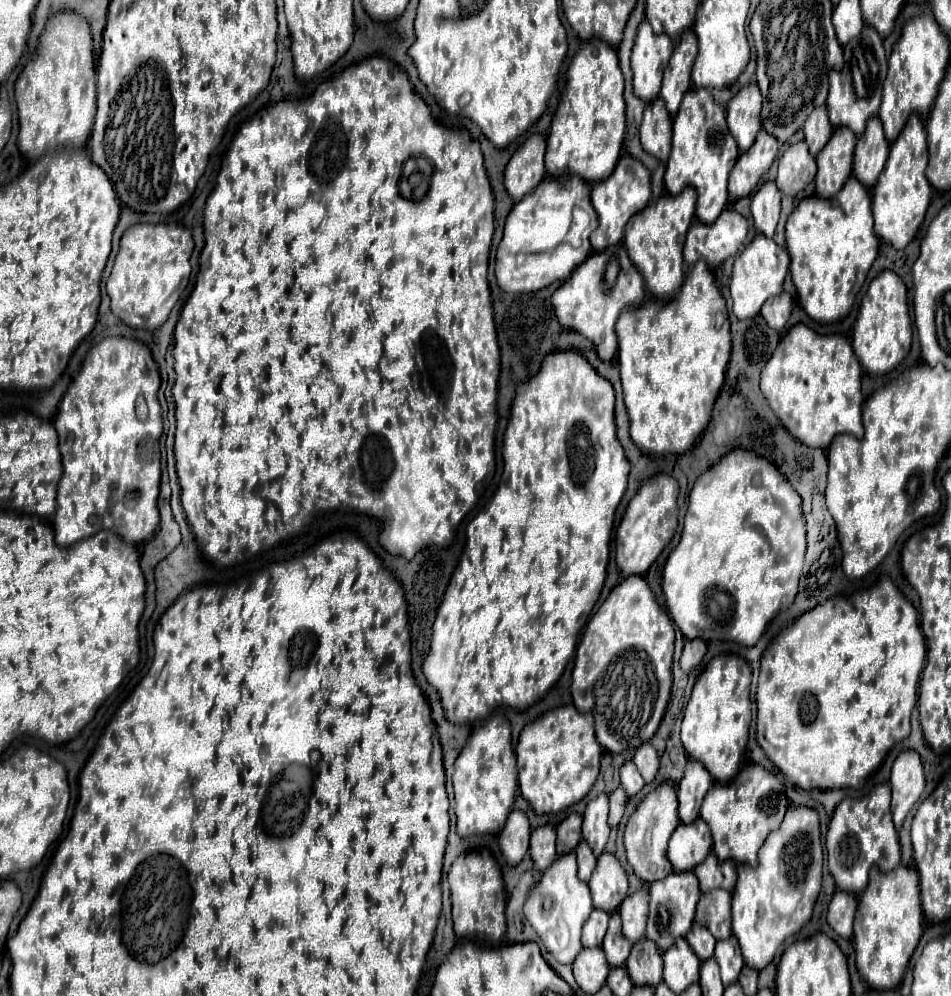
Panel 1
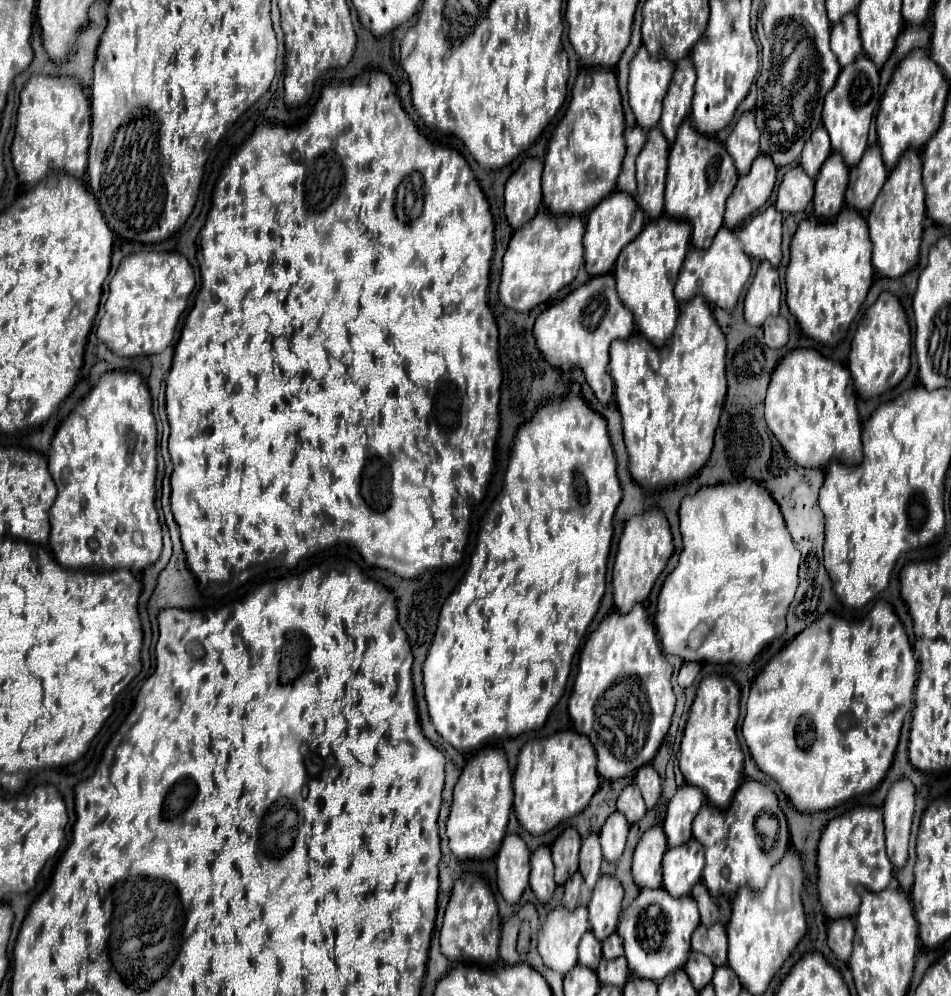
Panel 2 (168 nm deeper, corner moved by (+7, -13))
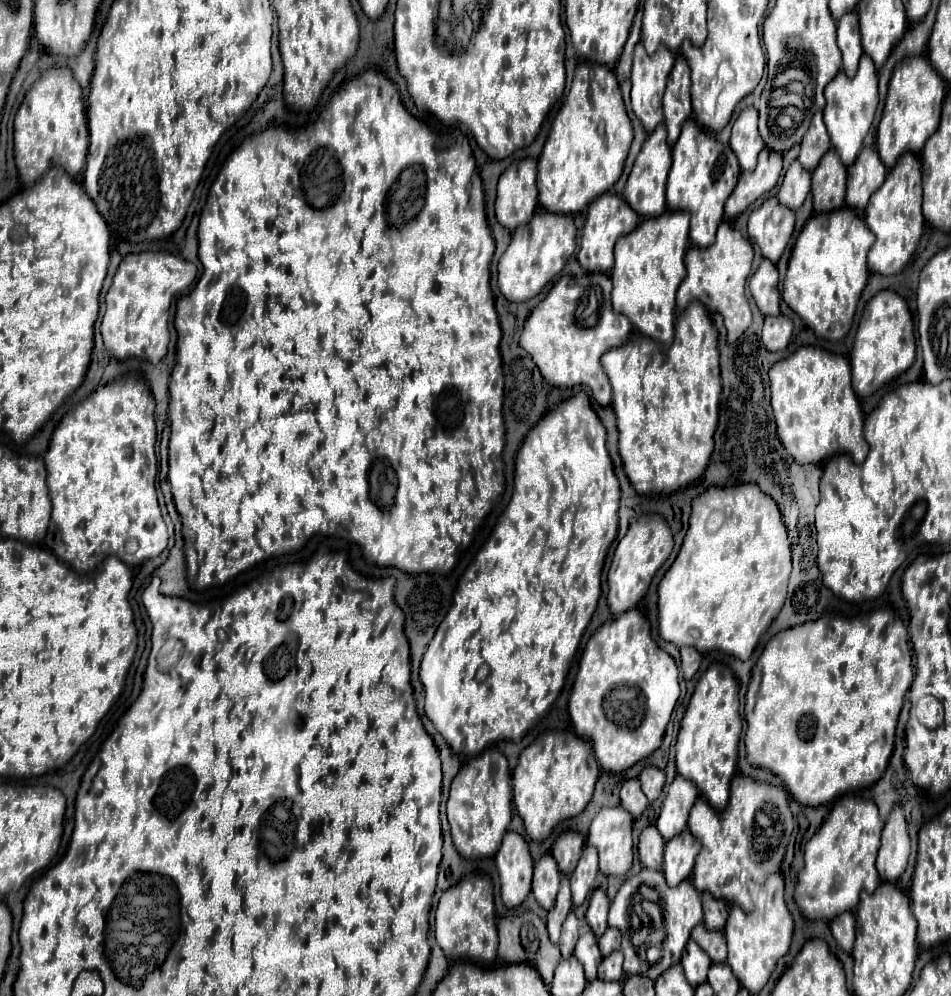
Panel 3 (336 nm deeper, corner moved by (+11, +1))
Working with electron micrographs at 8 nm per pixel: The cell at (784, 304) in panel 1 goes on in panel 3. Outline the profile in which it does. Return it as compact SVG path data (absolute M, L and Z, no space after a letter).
M766 316L762 328L762 344L776 352L784 350L792 338L792 320L786 316Z

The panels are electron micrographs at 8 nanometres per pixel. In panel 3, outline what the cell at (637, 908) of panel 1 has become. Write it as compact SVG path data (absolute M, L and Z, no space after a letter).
M608 928L602 938L598 938L598 946L600 946L600 952L602 956L608 956L612 950L620 948L620 940L622 940L622 934L620 930L614 930L614 928Z

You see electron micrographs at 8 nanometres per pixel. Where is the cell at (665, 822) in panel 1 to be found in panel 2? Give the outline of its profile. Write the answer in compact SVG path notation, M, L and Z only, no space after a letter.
M660 826L650 828L640 838L634 850L634 862L632 862L632 876L640 888L662 886L662 856L666 850L668 850L668 844Z

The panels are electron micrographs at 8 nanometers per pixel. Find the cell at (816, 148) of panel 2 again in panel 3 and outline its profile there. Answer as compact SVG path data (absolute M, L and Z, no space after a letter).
M816 112L806 136L802 138L802 150L800 150L798 162L806 170L812 172L818 166L818 160L822 158L822 154L828 148L830 148L830 138L828 138L828 132L826 132L826 124L822 120L822 112Z

